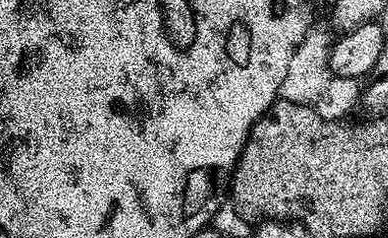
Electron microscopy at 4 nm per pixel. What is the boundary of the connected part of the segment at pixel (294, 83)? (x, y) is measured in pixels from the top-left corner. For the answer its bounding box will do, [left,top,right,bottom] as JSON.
[279,26,362,121]

